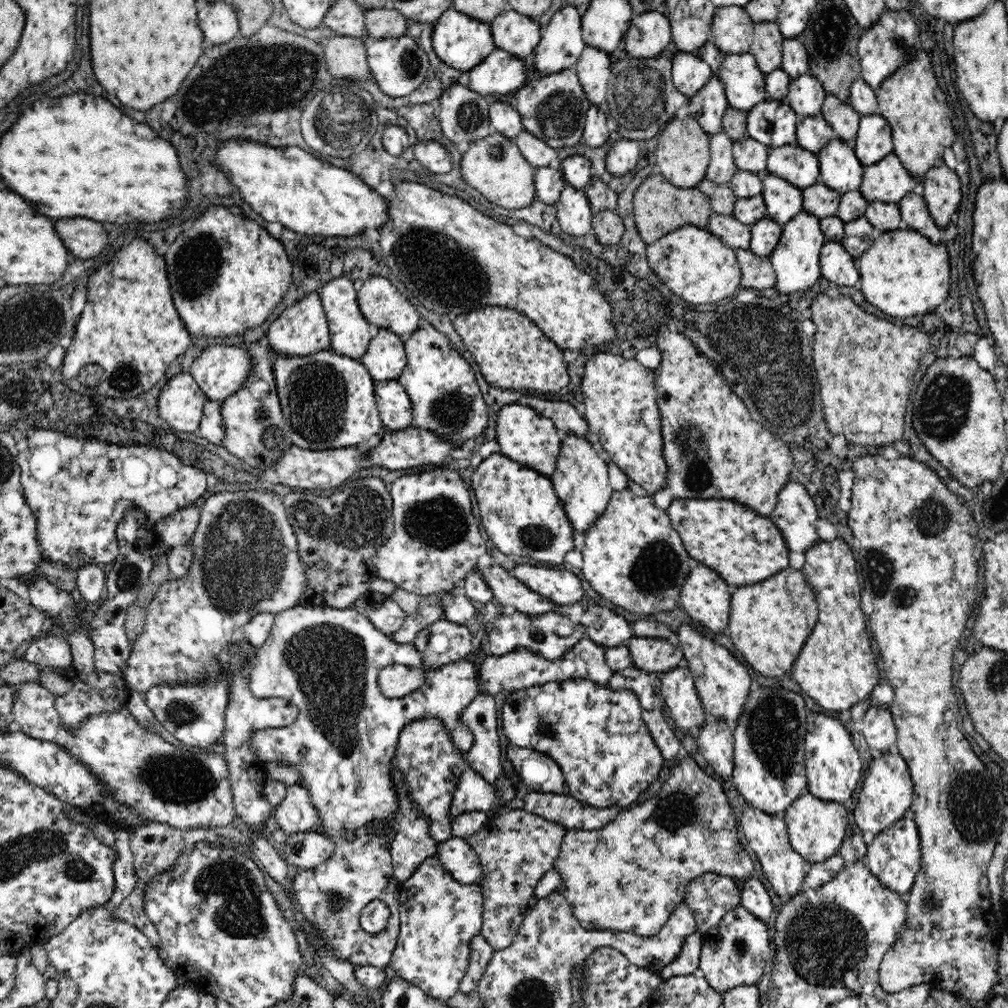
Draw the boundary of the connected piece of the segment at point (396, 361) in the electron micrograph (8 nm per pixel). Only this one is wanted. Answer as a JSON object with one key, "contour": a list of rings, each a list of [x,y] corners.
{"contour":[[[382,329],[374,336],[362,355],[361,364],[369,371],[374,382],[397,380],[407,364],[406,351],[402,338],[394,335],[390,330]]]}

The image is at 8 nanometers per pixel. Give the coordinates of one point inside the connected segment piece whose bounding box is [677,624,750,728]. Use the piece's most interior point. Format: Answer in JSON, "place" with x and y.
{"place":[723,684]}

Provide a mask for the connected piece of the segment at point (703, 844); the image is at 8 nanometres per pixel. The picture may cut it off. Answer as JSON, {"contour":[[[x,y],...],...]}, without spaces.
{"contour":[[[683,755],[679,758],[678,766],[672,768],[670,778],[664,782],[664,786],[654,794],[650,800],[645,801],[642,805],[635,805],[630,808],[623,808],[618,817],[602,830],[579,830],[567,829],[561,844],[561,850],[558,858],[555,860],[556,870],[559,870],[563,880],[560,892],[566,898],[568,905],[571,907],[573,916],[578,919],[578,924],[584,930],[617,930],[618,932],[628,932],[638,934],[643,937],[654,936],[662,929],[662,926],[670,919],[674,908],[685,900],[687,886],[690,881],[698,879],[706,874],[719,874],[722,876],[732,877],[734,879],[745,879],[752,870],[754,870],[754,860],[744,850],[744,846],[738,840],[738,828],[736,828],[736,818],[730,806],[729,800],[723,792],[720,782],[715,778],[706,776],[704,770],[692,759],[690,755]]]}

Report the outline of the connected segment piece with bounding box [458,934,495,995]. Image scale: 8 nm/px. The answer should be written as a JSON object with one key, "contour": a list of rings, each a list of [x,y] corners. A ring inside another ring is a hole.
{"contour":[[[481,934],[473,938],[469,967],[459,984],[458,992],[462,993],[462,995],[467,995],[477,990],[478,983],[485,975],[485,970],[489,965],[490,959],[493,958],[494,953],[495,950]]]}

